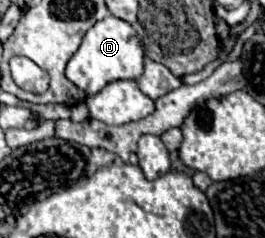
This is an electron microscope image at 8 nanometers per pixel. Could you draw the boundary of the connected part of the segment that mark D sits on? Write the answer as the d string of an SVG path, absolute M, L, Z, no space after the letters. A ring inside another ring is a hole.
M106 16L96 22L84 36L78 52L70 58L66 76L88 96L98 94L108 82L114 80L136 80L144 72L144 48L136 30L122 18Z

